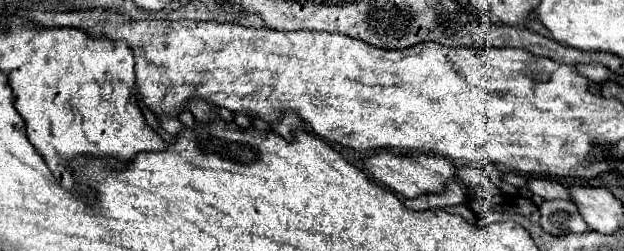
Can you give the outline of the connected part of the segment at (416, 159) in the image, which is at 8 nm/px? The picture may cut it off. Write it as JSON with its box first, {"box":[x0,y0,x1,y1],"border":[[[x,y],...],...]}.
{"box":[366,151,456,199],"border":[[[384,151],[384,153],[372,155],[366,161],[366,169],[374,175],[374,179],[384,183],[388,189],[410,199],[418,195],[426,195],[426,193],[442,193],[446,191],[446,183],[456,179],[456,167],[448,159],[440,155],[426,155],[426,153],[394,155],[390,151]]]}

